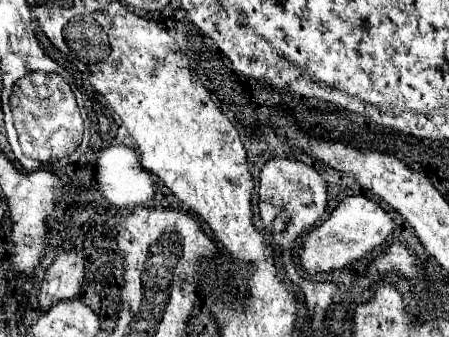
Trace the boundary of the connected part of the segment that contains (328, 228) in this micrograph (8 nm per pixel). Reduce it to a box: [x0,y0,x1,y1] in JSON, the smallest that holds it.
[300,196,396,274]

